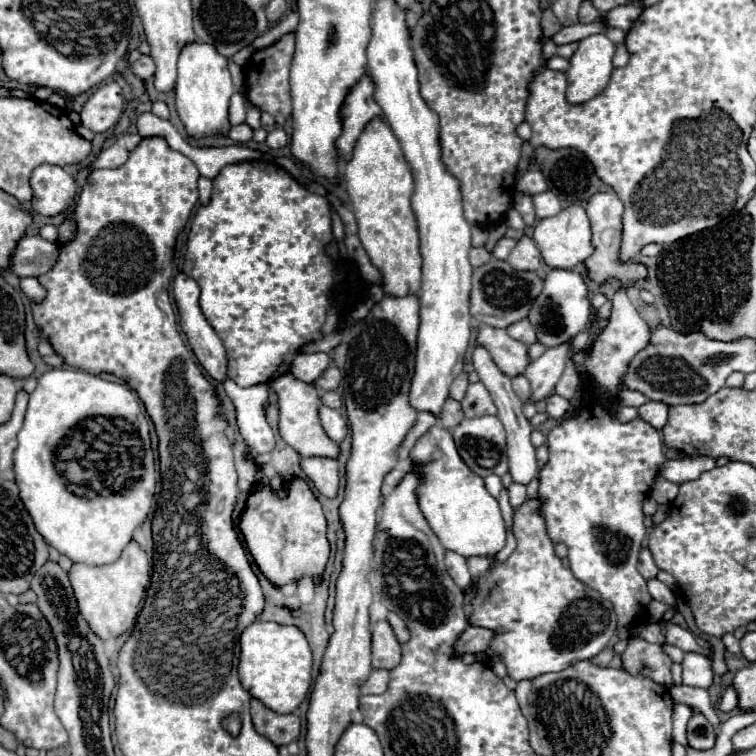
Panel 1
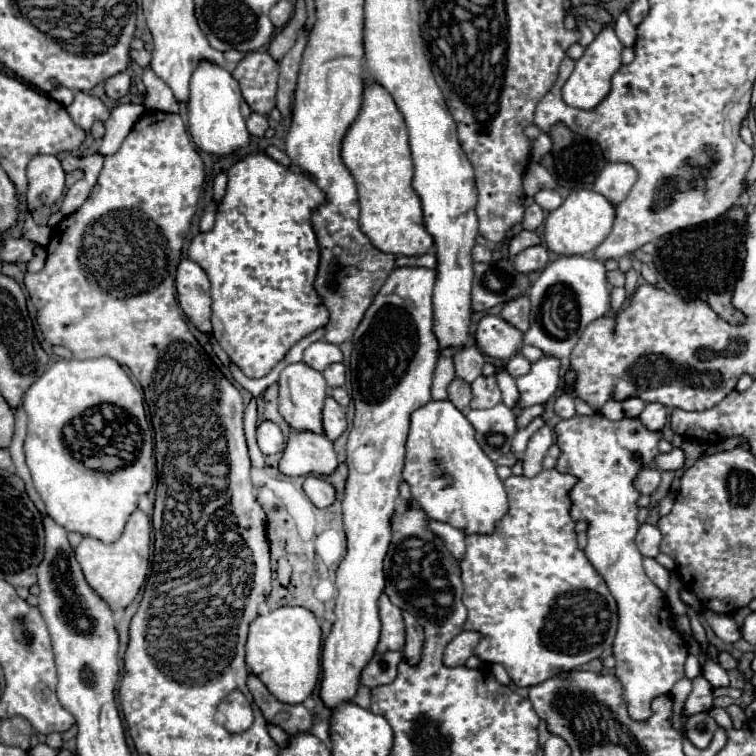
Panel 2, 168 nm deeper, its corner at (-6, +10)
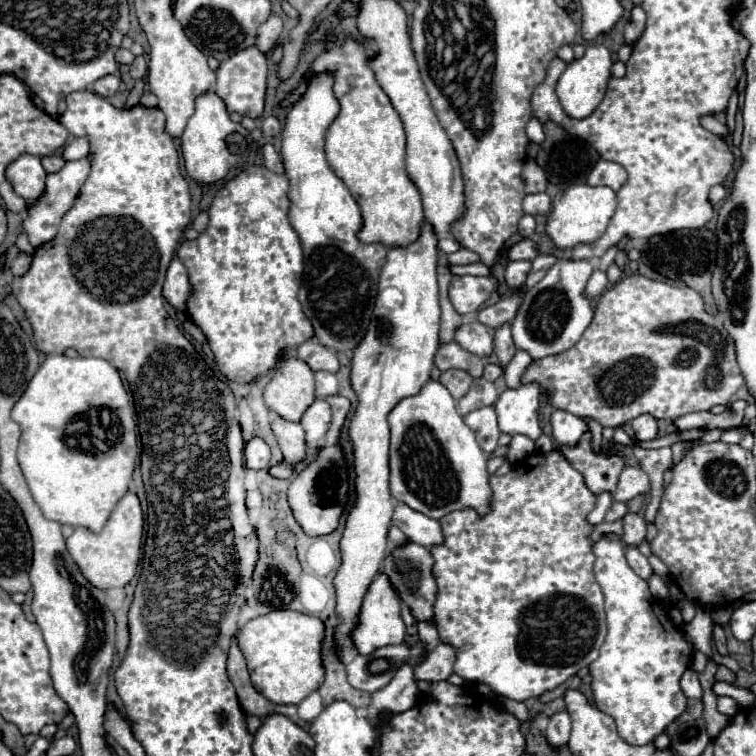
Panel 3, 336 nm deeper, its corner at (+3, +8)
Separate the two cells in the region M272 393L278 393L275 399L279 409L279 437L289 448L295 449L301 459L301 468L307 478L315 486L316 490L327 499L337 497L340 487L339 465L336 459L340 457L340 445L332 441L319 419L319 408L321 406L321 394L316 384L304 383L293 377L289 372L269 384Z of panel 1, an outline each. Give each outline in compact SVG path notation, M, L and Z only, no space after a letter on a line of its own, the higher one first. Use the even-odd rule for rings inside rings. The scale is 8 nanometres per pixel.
M289 372L269 384L272 393L278 393L275 399L279 409L279 437L289 448L295 449L302 458L305 457L328 457L338 459L340 457L340 445L332 441L319 419L319 408L321 406L321 394L316 384L304 383L293 377Z
M305 457L301 468L316 490L327 499L337 497L340 487L339 465L328 457Z

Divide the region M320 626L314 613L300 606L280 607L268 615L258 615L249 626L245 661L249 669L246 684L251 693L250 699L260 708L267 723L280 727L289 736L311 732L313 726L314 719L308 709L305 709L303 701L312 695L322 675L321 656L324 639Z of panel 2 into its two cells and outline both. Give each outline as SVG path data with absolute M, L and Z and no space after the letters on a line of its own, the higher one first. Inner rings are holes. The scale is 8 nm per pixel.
M285 606L252 620L245 646L249 672L256 675L278 701L303 704L320 682L323 638L318 618L300 606Z
M249 672L246 684L251 693L252 703L260 708L267 723L280 727L289 736L311 732L314 719L304 704L278 701L278 698L274 697L274 694L270 693L266 685L252 672Z

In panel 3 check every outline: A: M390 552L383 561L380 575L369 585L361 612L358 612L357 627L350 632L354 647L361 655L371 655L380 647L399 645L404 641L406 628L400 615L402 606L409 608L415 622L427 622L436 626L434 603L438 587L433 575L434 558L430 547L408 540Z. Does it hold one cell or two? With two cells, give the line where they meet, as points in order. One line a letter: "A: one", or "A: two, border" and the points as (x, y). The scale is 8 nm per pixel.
A: two, border (380, 574), (386, 576), (402, 605)

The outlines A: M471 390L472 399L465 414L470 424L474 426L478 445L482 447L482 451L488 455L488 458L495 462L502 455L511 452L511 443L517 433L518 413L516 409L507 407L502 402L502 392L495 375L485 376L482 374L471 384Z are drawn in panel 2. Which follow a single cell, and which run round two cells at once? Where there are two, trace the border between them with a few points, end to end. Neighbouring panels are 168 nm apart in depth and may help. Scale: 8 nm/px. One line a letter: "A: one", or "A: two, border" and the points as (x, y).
A: two, border (501, 402), (488, 408), (469, 408)

